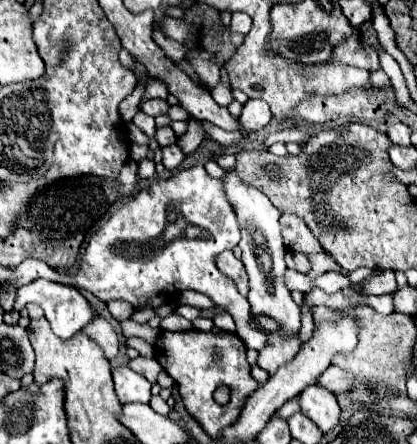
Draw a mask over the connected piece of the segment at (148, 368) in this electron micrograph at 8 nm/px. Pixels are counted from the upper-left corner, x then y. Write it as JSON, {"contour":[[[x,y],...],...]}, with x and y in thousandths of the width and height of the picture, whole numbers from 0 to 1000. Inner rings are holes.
{"contour":[[[348,804],[314,809],[314,813],[305,818],[305,827],[319,831],[324,840],[343,845],[343,849],[348,849],[353,858],[362,858],[362,863],[376,863],[376,845],[381,845],[381,836],[386,836],[386,822],[376,822],[372,804],[357,804],[357,809],[348,809]]]}

